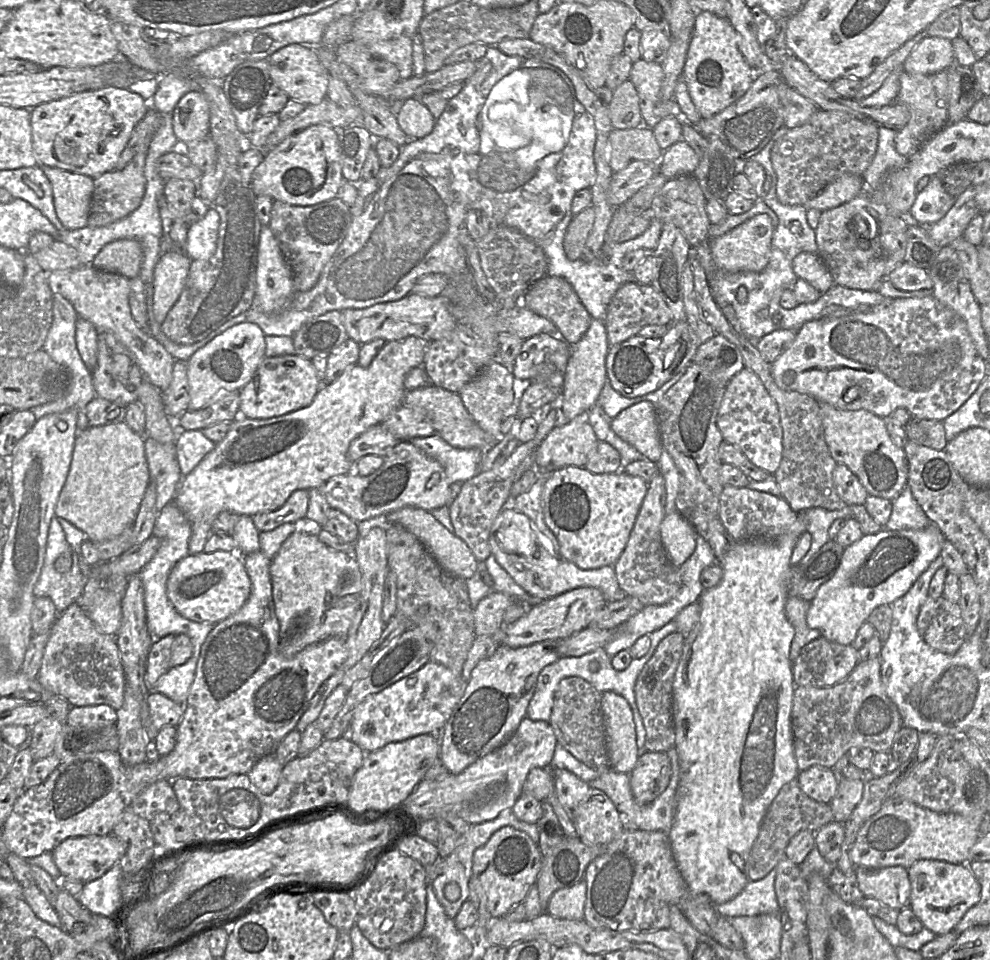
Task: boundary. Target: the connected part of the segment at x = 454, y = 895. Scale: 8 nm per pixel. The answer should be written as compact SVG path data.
M511 809L502 810L492 820L470 825L464 842L459 845L448 857L443 858L441 873L432 881L432 887L440 904L443 906L448 917L454 919L462 904L469 898L469 881L472 876L472 858L474 851L483 846L489 838L500 828L510 826L526 833L534 843L539 843L539 831L536 824L526 823L519 820Z

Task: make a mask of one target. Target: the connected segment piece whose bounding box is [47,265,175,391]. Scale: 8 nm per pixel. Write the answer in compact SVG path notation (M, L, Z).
M93 265L47 273L53 294L60 294L67 299L78 317L93 324L98 333L111 333L128 351L144 377L147 376L152 384L164 391L172 380L175 359L154 337L136 325L129 307L129 280L120 274L97 270Z

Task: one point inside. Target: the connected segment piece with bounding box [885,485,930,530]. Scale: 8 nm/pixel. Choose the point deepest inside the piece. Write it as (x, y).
(906, 513)

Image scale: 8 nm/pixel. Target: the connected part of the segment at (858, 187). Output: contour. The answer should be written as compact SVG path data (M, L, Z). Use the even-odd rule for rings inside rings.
M845 173L829 183L815 197L803 205L808 209L825 211L849 202L865 189L862 176Z

